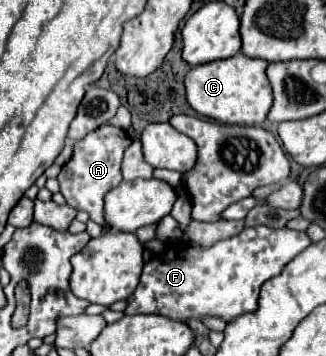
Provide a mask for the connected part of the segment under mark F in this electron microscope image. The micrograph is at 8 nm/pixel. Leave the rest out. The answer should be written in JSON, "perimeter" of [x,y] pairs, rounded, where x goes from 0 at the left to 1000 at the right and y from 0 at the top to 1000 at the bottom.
{"perimeter":[[[748,638],[742,654],[663,677],[644,694],[589,688],[571,677],[515,683],[509,699],[442,739],[442,761],[411,829],[387,846],[387,885],[472,879],[534,902],[583,902],[626,890],[675,890],[693,907],[730,885],[773,879],[791,851],[791,823],[810,789],[859,772],[859,761],[939,694],[951,671],[933,649]]]}

